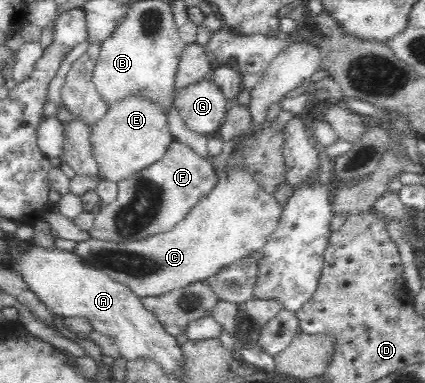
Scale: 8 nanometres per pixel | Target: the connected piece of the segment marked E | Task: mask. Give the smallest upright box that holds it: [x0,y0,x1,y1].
[91,96,173,184]

